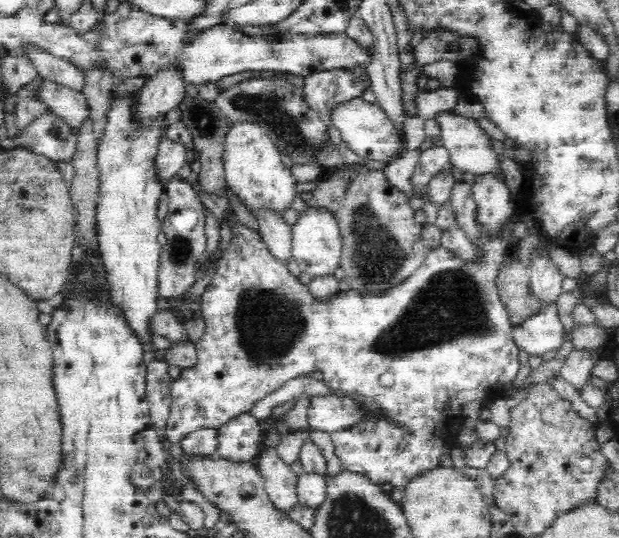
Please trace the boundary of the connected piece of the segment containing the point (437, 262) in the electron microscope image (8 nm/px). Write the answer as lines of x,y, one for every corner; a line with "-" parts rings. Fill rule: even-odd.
457,181
453,186
449,200
453,204
458,227
465,233
469,241
475,245
475,248
479,250
477,259
473,259
473,261
463,259
456,253
453,253
451,249
445,249
442,245
439,245
435,249
427,250
423,263
411,274
411,277
403,280
399,285
391,287
391,289
371,294
361,293
356,289
348,291
339,290
329,299
313,297
308,287
303,285
299,278
293,276
287,270
286,264
279,261
269,251
261,235
257,231
251,231
249,227
245,227
243,223
240,223
235,218
235,223
231,227
232,239
229,245
227,245
227,249
219,248
219,253
214,251
214,254
207,259
208,265
215,266
215,273
211,277
211,283
207,283
205,293
199,299
201,303
200,317
203,317
203,321
206,321
205,333
193,343
198,362
194,367
181,369
179,379
172,380
171,385
169,385
171,405
169,405
169,419
167,419
165,427
165,437
167,437
167,440
171,443
179,443
188,433
193,433
197,429
205,427
219,429
223,423
227,423
236,415
249,412
259,399
263,399
265,395
269,395
275,389
279,389
285,381
290,381
294,378
298,379
302,376
311,376
314,372
321,372
325,385
329,385
329,387
333,387
333,389
341,393
346,391
347,393
353,393
353,395
359,395
359,397
365,397
364,399
373,399
377,403
377,407
387,413
387,417
377,417
373,413
366,412
363,408
364,405
361,405
362,403
359,402
358,405
360,405
361,412
363,412
361,419
355,425
347,427
347,429
339,429
339,431
331,433
330,438
334,444
334,453
340,459
342,469
366,475
375,485
391,483
393,487
405,487
407,484
412,483
414,477
439,466
441,457
445,453
450,453
451,449
457,445
457,435
462,426
463,405
473,401
483,406
491,399
502,396
503,390
511,386
511,383
515,381
520,368
519,359
517,358
520,348
517,347
513,337
514,325
510,320
504,302
500,300
500,294
496,286
498,273
503,264
505,264
503,263
503,255
505,255
505,249
508,249
507,243
499,237
495,238
491,234
491,230
481,226
481,221
477,219
477,206
471,184
465,181
-
385,373
393,375
394,383
389,387
382,386
379,382
381,381
381,376

